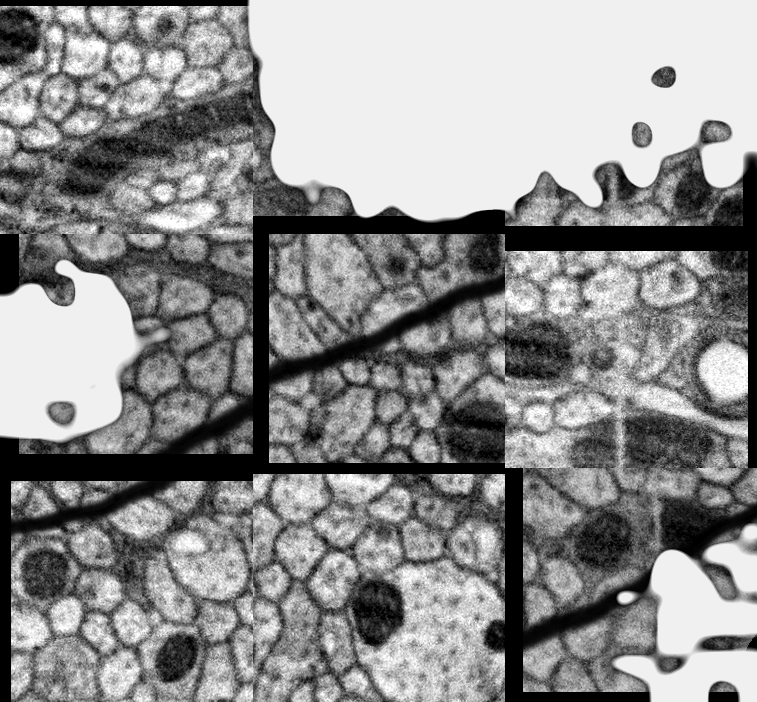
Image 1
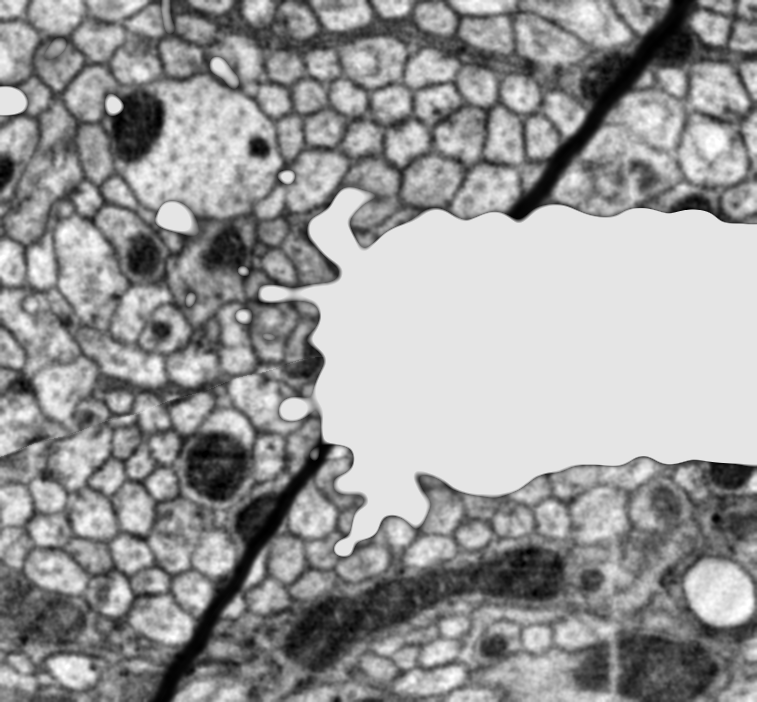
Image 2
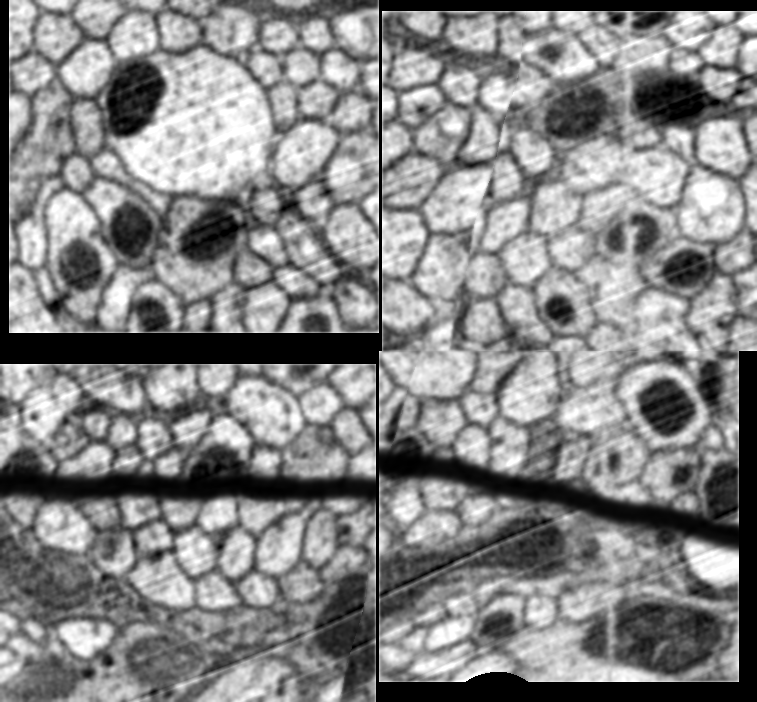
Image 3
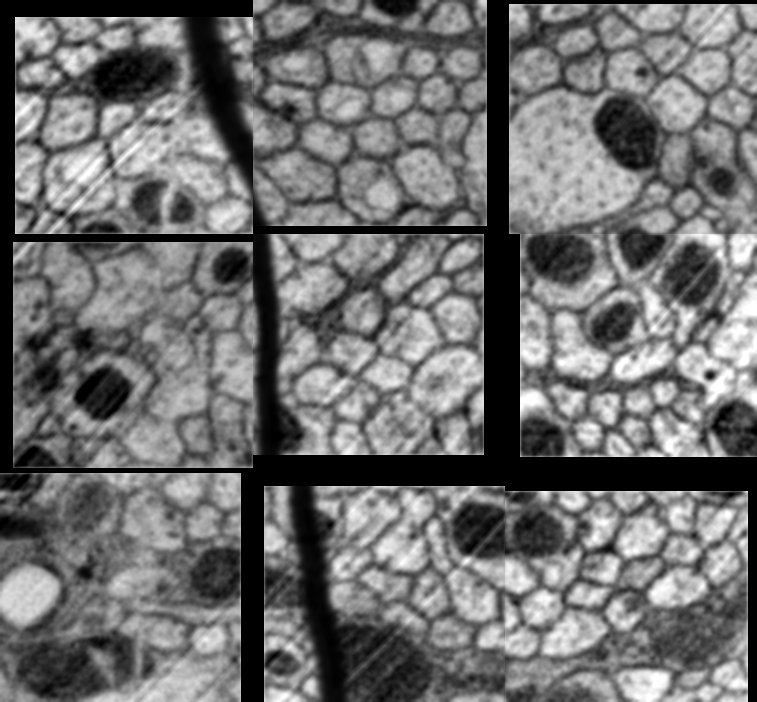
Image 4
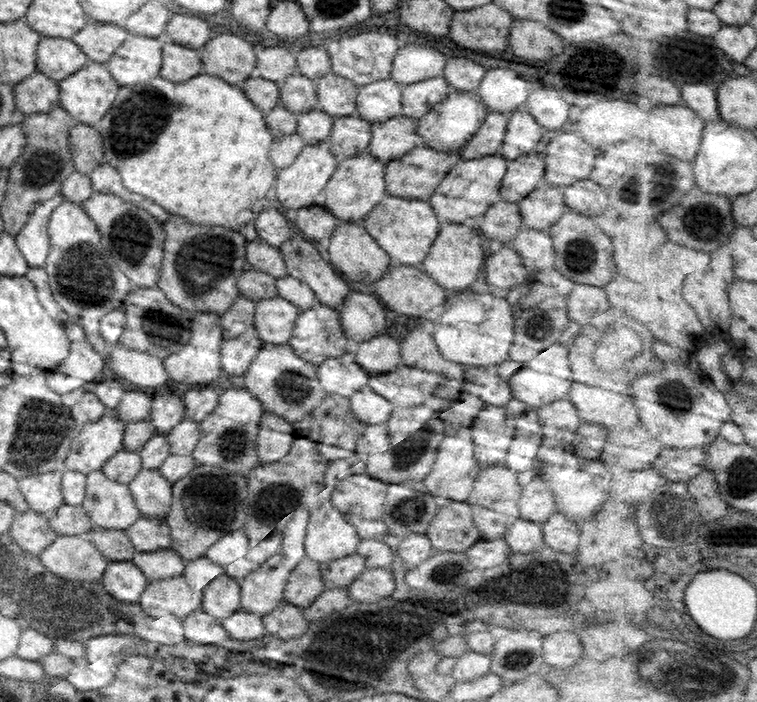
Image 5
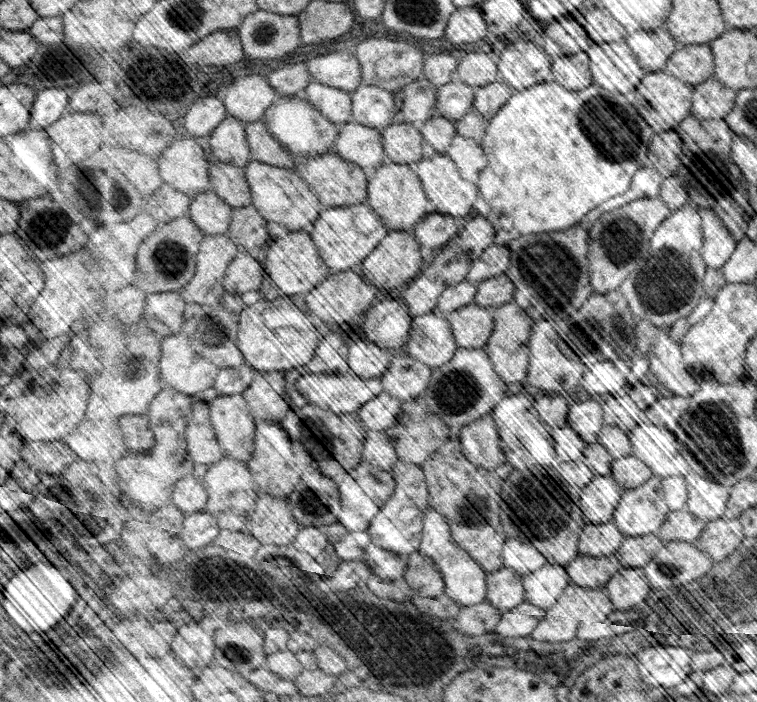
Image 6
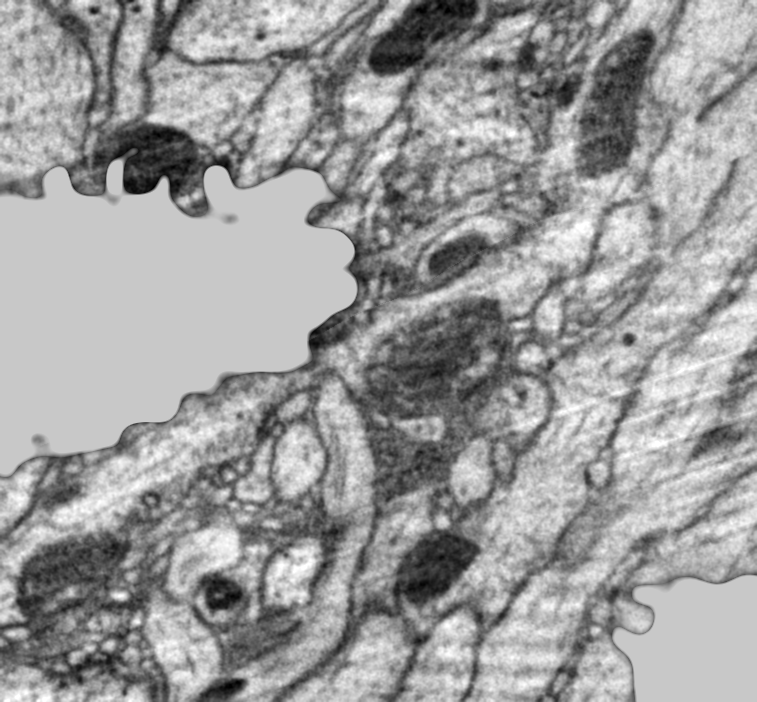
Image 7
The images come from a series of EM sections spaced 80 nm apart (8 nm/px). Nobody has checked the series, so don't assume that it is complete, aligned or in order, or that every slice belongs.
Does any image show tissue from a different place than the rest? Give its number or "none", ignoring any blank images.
7

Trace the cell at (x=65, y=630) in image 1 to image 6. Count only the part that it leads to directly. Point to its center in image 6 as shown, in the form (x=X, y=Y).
(x=408, y=378)

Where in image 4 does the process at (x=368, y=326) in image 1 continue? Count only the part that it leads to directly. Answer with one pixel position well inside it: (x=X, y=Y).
(x=662, y=322)

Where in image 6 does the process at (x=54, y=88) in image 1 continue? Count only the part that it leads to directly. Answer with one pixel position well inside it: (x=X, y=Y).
(x=425, y=577)

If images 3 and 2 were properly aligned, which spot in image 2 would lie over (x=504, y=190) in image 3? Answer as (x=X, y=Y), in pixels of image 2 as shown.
(x=540, y=156)

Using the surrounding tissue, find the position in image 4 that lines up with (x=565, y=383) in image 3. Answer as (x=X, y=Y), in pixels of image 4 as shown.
(x=203, y=367)

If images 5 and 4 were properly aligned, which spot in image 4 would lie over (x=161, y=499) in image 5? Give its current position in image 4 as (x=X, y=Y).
(x=587, y=531)

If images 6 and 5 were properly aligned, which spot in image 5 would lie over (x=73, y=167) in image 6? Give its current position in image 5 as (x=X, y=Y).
(x=678, y=162)

